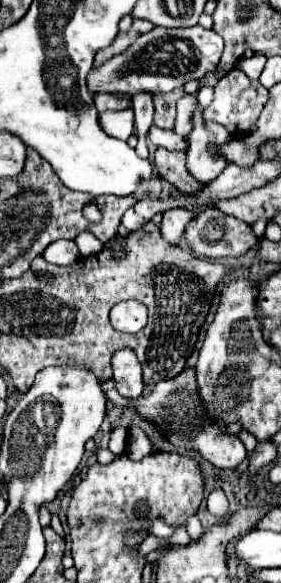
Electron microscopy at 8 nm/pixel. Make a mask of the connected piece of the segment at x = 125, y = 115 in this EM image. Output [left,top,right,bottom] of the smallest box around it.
[99,105,134,141]

